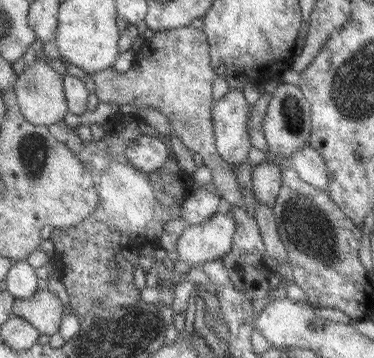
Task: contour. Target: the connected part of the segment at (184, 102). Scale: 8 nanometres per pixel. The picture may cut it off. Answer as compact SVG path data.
M192 25L158 31L140 46L138 62L125 73L114 67L94 73L95 94L102 102L112 102L118 107L132 104L138 109L151 106L168 118L171 128L192 154L202 157L202 164L209 168L211 183L225 206L236 206L246 213L246 207L236 182L235 168L217 154L213 136L211 84L215 79L209 60L209 43L203 31Z

